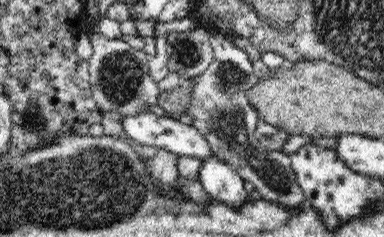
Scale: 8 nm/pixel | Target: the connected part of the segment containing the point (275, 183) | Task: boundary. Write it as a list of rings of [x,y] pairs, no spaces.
[[[214,35],[211,43],[214,60],[208,70],[194,78],[191,95],[187,95],[188,114],[194,122],[192,126],[210,143],[213,154],[230,164],[245,181],[252,182],[262,198],[297,209],[305,204],[305,198],[292,170],[290,155],[263,147],[255,136],[260,116],[247,99],[247,92],[259,80],[252,61],[244,51],[228,43],[222,35]]]

